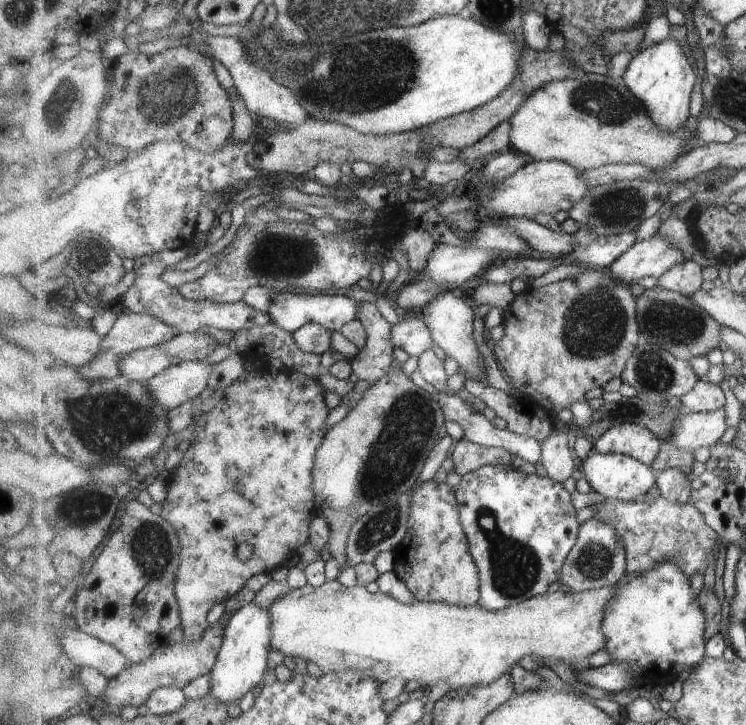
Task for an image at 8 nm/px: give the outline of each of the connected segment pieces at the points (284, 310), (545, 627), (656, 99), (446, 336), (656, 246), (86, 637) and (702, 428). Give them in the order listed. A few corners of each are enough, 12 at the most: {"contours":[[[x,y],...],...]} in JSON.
{"contours":[[[343,292],[271,295],[268,314],[293,334],[308,323],[339,332],[362,302]],[[328,581],[272,648],[428,692],[605,649],[617,585],[503,611]],[[673,36],[641,49],[623,76],[670,131],[690,117],[699,77]],[[453,291],[420,313],[462,379],[487,383],[475,314]],[[655,234],[607,271],[634,285],[685,263],[681,248]],[[75,625],[63,647],[78,668],[108,681],[130,664],[116,645]],[[723,407],[683,413],[674,438],[695,452],[718,444],[729,428]]]}

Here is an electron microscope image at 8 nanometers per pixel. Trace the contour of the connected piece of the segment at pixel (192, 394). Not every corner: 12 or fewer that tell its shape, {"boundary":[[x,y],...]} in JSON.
{"boundary":[[181,362],[148,382],[173,410],[208,390],[214,364]]}

